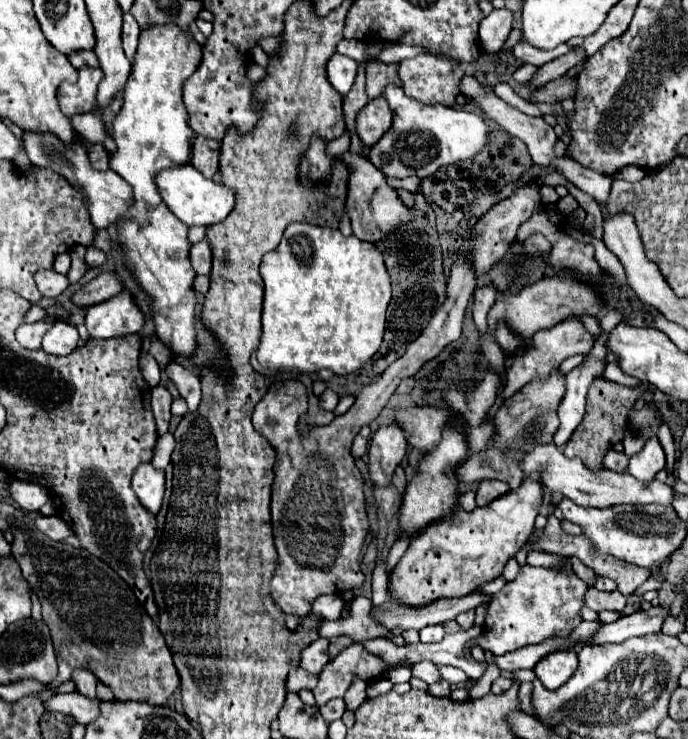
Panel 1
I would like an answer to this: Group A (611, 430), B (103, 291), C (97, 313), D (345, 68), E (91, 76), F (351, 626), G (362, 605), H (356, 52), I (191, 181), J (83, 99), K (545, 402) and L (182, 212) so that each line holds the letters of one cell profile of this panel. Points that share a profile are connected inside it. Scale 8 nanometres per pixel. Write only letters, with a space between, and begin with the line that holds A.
A
B
C
D
E J
F G
H
I L
K

